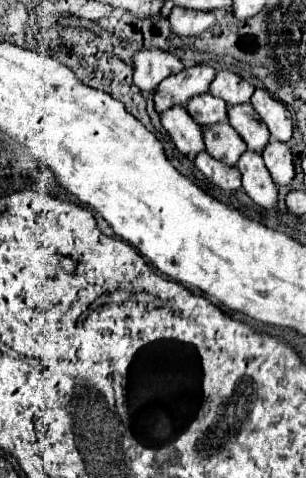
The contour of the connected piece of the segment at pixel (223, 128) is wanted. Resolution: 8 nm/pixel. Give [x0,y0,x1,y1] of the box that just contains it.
[202,122,246,166]

